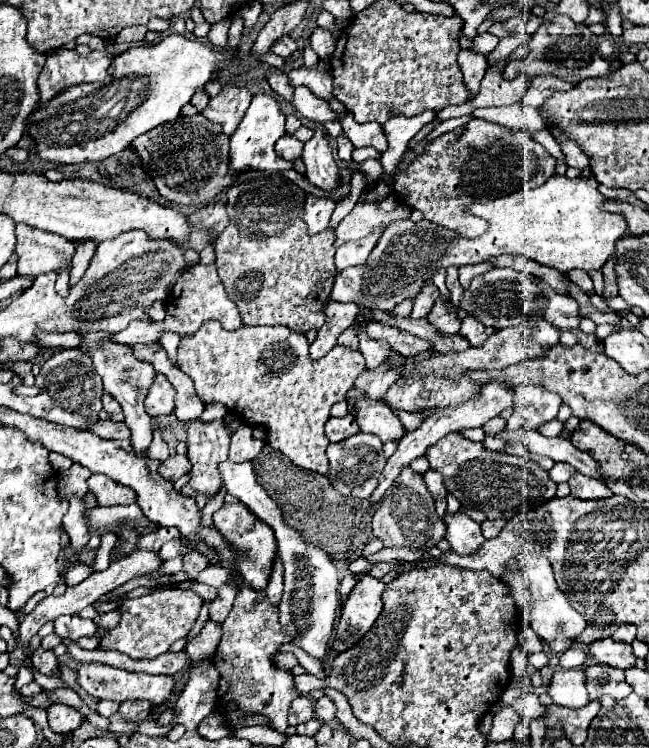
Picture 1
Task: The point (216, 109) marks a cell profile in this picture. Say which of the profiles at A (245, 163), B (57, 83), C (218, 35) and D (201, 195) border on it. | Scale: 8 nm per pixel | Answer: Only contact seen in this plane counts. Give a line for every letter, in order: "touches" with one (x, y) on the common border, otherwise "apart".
A: touches (242, 117)
B: apart
C: apart
D: touches (216, 123)

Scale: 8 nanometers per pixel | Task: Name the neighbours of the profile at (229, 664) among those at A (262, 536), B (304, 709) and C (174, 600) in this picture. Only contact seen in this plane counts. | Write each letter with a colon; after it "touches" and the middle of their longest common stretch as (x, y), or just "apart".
A: touches (254, 589)
B: touches (288, 710)
C: apart

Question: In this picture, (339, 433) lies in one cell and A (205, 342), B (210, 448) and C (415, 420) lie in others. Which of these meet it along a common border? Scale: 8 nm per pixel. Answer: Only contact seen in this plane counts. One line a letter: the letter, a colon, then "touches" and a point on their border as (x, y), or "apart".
A: touches (324, 431)
B: apart
C: apart

